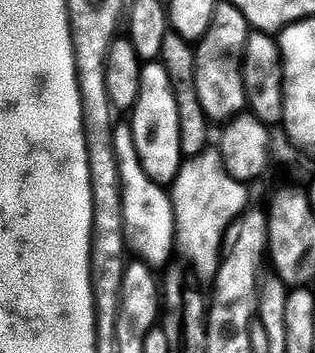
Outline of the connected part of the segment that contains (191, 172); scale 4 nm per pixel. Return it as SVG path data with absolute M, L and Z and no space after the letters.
M217 147L207 148L198 157L188 158L181 166L181 176L173 180L171 196L177 236L175 249L185 256L184 264L198 282L212 283L217 278L228 231L251 205L245 189L248 189L246 182L236 181L227 171Z

